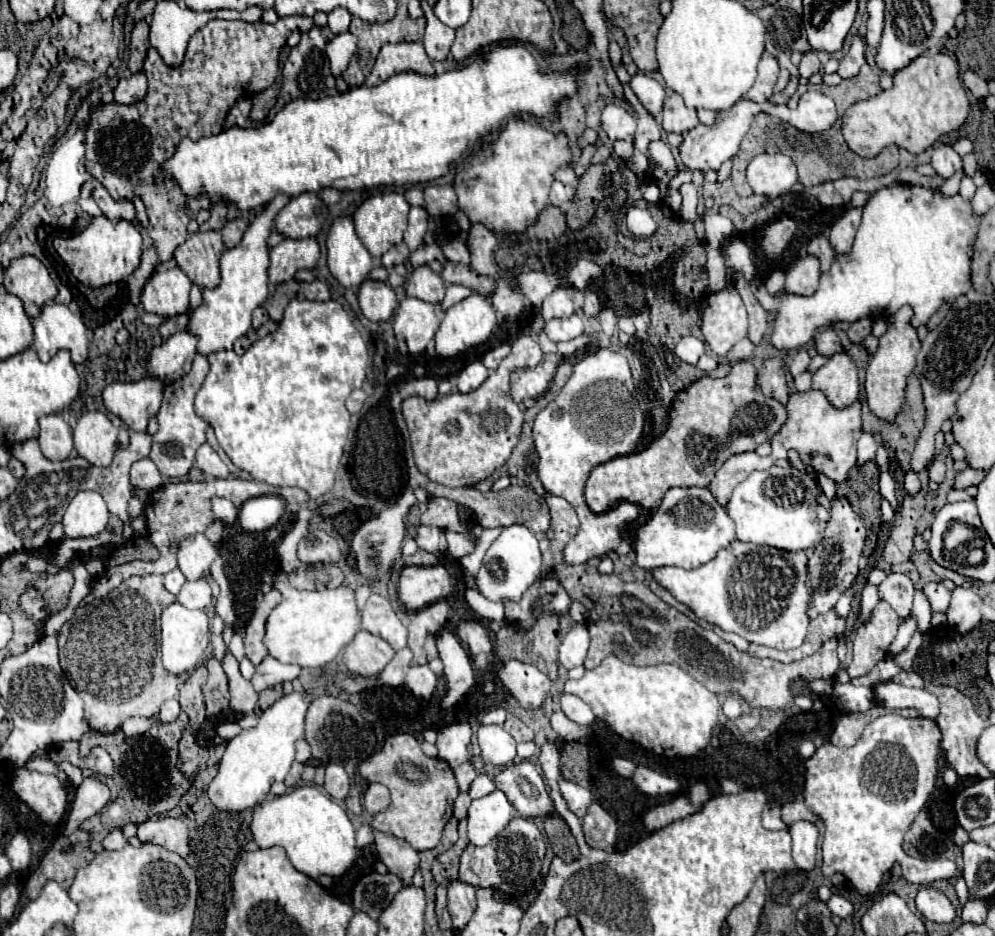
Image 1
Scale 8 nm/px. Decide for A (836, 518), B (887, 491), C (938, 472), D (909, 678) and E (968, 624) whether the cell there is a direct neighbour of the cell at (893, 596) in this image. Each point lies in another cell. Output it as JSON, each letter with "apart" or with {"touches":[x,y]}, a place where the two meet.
{"A":"apart","B":"apart","C":"apart","D":"apart","E":"apart"}

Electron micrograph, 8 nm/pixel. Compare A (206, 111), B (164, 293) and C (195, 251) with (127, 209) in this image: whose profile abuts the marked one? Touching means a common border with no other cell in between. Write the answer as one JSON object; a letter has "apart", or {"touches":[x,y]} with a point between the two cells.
{"A":{"touches":[116,198]},"B":"apart","C":"apart"}

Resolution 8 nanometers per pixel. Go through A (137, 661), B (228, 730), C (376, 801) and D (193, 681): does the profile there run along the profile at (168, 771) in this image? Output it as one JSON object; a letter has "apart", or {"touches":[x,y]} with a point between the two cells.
{"A":{"touches":[102,732]},"B":"apart","C":"apart","D":{"touches":[187,718]}}

